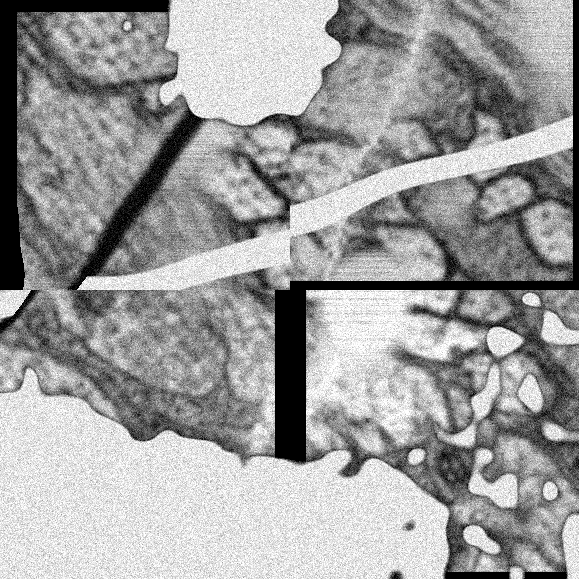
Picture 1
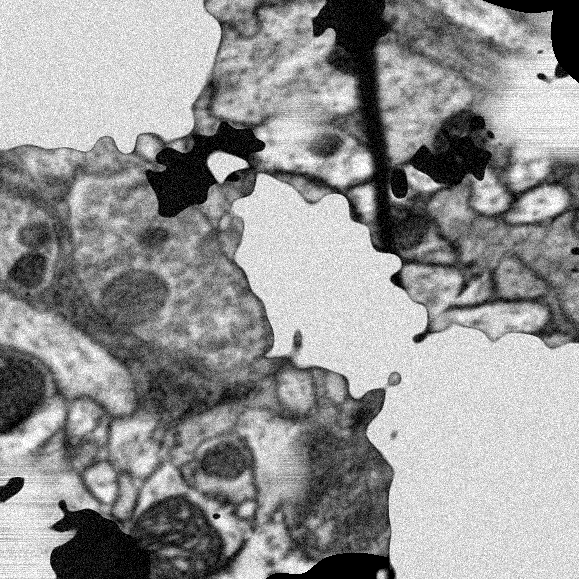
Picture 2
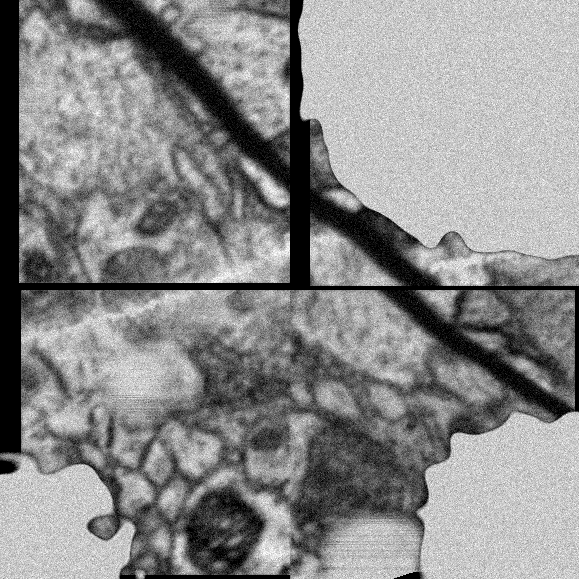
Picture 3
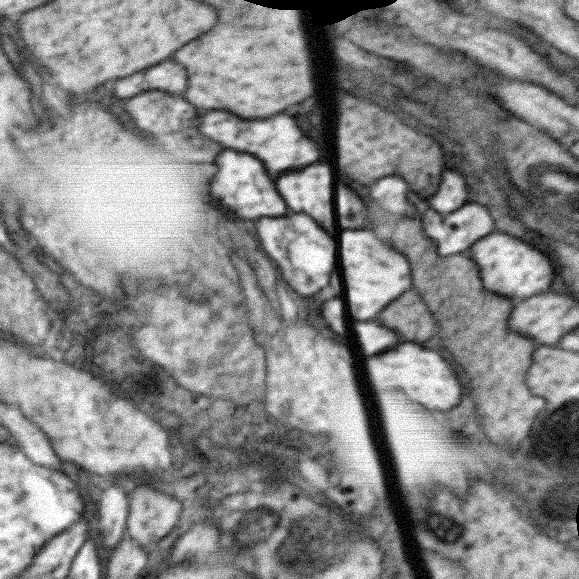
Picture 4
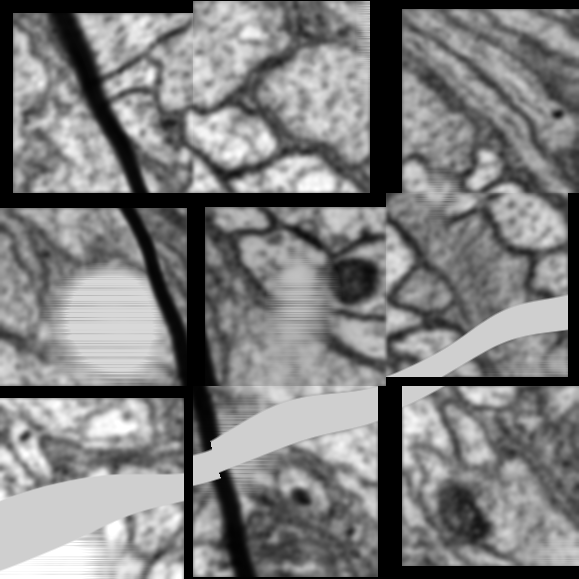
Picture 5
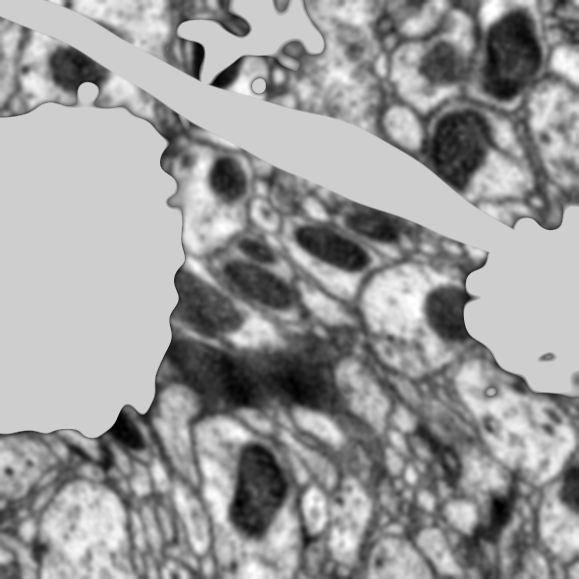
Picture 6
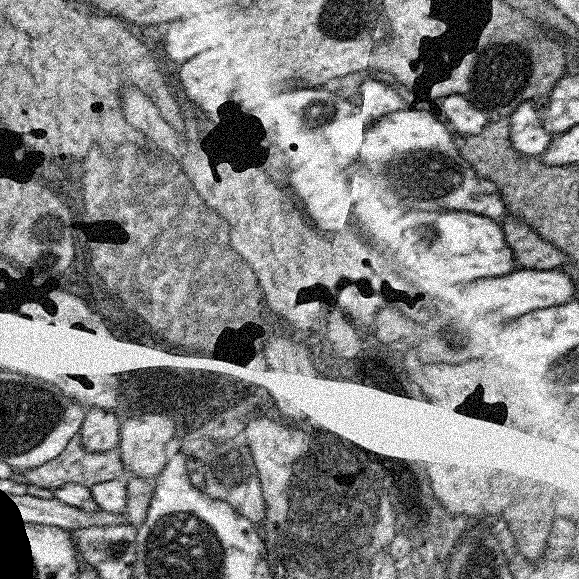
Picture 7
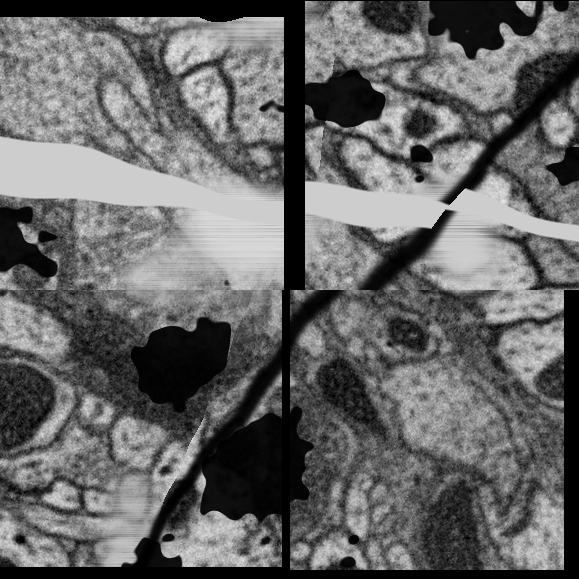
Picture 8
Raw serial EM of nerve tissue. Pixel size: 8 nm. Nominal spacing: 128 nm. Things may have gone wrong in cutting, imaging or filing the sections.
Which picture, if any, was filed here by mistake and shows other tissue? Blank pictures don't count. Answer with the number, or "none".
6

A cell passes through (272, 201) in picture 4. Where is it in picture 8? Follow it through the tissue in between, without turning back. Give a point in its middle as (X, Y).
(393, 185)

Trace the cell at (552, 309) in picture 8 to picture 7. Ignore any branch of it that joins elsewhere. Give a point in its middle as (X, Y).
(517, 294)

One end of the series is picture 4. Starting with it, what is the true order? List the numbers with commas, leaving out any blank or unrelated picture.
4, 5, 1, 3, 2, 7, 8

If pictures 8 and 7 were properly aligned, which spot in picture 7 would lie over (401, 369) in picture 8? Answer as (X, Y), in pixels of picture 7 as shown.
(442, 364)

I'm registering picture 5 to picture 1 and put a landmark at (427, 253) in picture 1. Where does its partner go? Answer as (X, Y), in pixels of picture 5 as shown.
(410, 246)

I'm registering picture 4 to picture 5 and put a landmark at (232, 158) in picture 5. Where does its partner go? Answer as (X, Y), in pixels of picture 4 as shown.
(293, 162)

